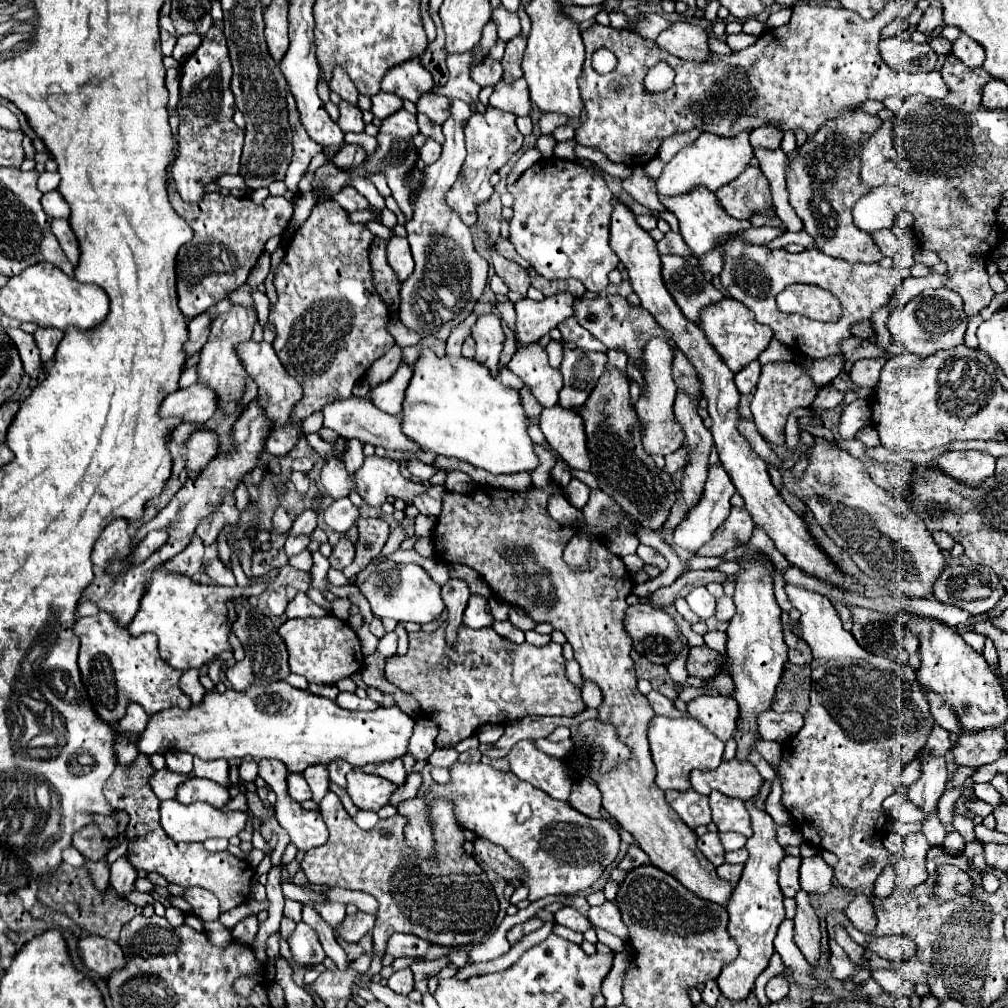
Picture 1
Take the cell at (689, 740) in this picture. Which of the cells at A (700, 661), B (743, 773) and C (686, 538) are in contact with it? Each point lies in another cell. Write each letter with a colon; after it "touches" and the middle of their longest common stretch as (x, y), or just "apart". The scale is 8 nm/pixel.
A: apart
B: touches (700, 768)
C: apart

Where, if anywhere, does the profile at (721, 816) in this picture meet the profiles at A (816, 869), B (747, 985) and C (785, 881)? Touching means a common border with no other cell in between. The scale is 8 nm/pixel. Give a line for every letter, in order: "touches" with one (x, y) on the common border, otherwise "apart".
A: apart
B: touches (749, 819)
C: apart

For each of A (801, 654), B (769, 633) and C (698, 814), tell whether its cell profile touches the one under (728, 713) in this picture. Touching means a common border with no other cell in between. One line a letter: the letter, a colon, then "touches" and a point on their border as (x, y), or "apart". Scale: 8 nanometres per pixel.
A: apart
B: touches (737, 715)
C: apart

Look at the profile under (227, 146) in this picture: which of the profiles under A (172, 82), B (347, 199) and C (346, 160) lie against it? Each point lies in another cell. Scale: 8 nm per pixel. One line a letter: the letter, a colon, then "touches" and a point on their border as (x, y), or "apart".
A: touches (179, 90)
B: apart
C: apart

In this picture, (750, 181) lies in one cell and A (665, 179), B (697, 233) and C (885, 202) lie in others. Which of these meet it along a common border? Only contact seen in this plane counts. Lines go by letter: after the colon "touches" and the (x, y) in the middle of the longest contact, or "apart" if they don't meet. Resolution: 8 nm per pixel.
A: touches (731, 180)
B: touches (726, 211)
C: apart

